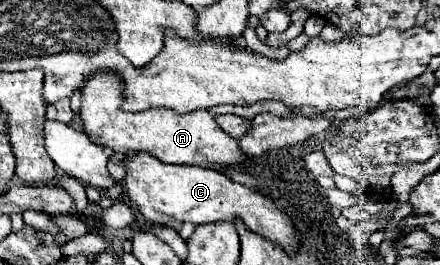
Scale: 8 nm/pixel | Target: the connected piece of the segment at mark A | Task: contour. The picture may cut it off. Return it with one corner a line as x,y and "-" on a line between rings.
100,72
88,78
88,82
82,88
82,110
80,118
84,122
86,134
92,138
92,142
100,146
108,146
114,152
150,152
158,160
166,164
202,164
210,168
244,168
244,154
238,146
238,140
228,136
216,120
206,112
206,110
194,110
186,114
176,114
174,110
164,110
164,108
150,108
144,112
124,112
122,106
122,82
114,72

